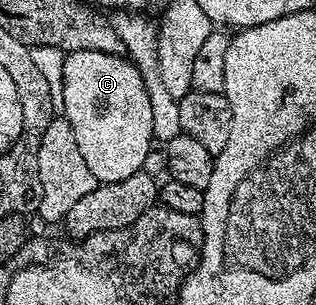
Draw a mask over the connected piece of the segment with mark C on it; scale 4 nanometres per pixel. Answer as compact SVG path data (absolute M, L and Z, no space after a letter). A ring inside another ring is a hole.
M69 51L64 56L62 115L74 133L74 141L78 145L78 153L82 153L82 161L86 161L86 169L96 178L97 183L122 181L125 177L134 177L134 173L145 170L144 162L154 146L154 122L150 95L143 83L144 75L145 72L136 68L124 55Z

